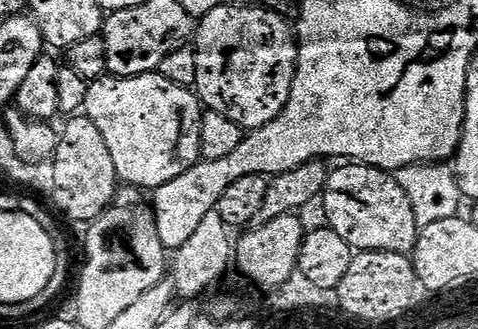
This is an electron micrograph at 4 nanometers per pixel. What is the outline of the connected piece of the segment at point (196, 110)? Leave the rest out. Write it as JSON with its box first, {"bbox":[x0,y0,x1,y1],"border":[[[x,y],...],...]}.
{"bbox":[84,72,203,192],"border":[[[160,72],[131,78],[95,78],[90,82],[84,107],[85,117],[100,128],[100,136],[104,136],[108,152],[112,152],[112,164],[116,164],[119,183],[143,186],[146,192],[152,192],[160,184],[168,184],[168,180],[176,180],[176,176],[184,176],[184,172],[202,158],[200,130],[203,113],[202,100],[191,87],[172,84],[172,80]]]}

